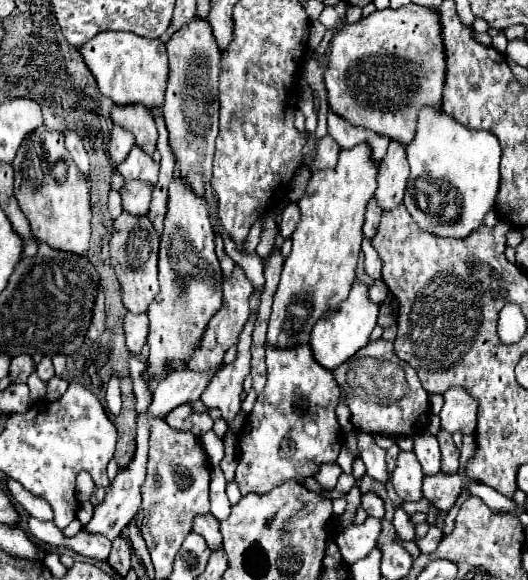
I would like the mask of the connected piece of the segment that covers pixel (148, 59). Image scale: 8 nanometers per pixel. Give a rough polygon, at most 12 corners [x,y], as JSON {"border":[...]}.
{"border":[[104,31],[80,53],[116,105],[162,107],[166,45]]}

